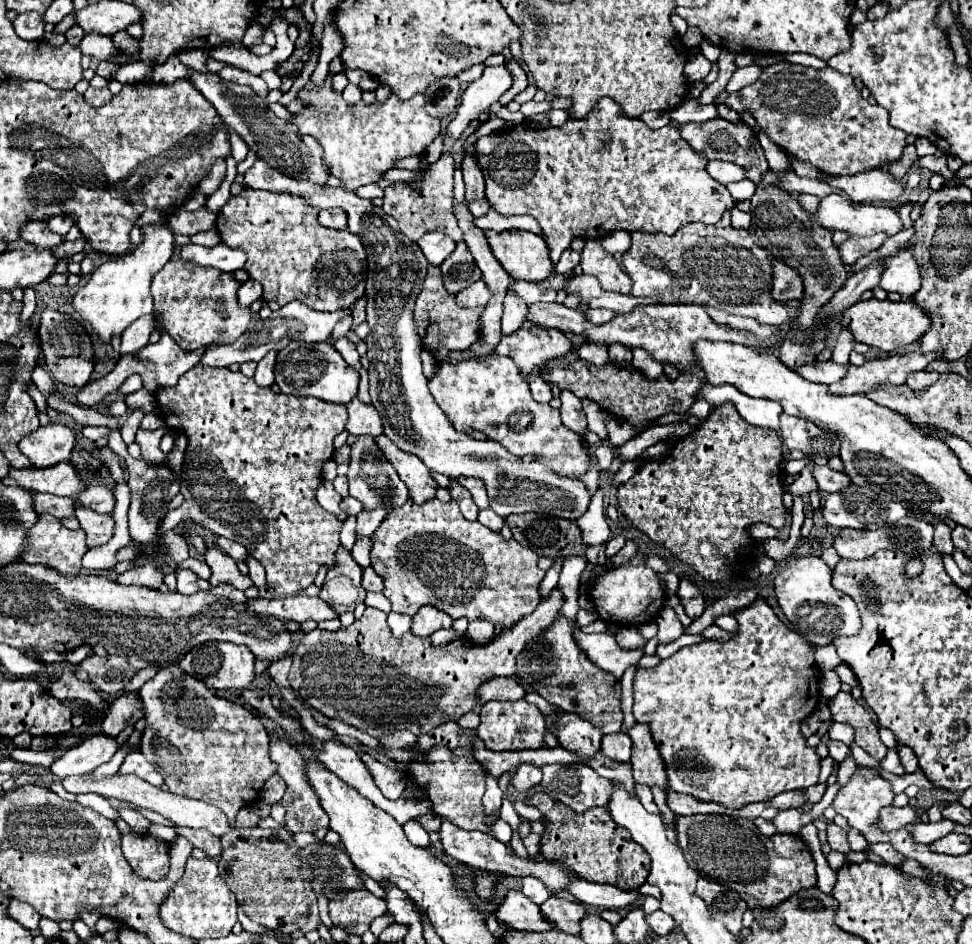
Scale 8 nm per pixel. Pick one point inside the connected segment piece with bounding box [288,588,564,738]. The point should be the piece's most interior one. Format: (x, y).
(362, 675)

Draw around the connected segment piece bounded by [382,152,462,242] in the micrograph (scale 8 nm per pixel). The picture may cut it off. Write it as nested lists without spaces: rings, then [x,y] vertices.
[[[444,152],[438,162],[428,164],[426,170],[420,172],[416,180],[410,182],[394,182],[384,188],[384,204],[382,210],[398,220],[400,232],[406,234],[410,240],[418,242],[426,232],[440,230],[452,236],[454,242],[462,240],[462,230],[454,220],[454,158],[450,152]]]

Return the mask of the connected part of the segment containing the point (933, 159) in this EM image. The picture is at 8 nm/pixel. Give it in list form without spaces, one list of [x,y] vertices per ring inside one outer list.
[[[941,152],[932,156],[920,157],[916,164],[929,169],[933,173],[942,175],[945,181],[951,180],[954,177],[954,172],[951,172],[947,167],[947,155],[945,153]]]

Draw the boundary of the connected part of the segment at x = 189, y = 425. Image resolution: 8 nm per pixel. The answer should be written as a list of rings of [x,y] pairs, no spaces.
[[[196,364],[190,372],[182,374],[178,384],[176,386],[166,386],[166,388],[158,388],[156,390],[156,412],[162,416],[164,424],[172,430],[182,430],[188,438],[188,448],[186,448],[186,454],[184,454],[184,464],[182,464],[182,474],[180,474],[180,492],[184,494],[184,504],[176,510],[170,510],[168,516],[164,518],[162,522],[162,528],[164,530],[172,530],[176,528],[178,522],[194,522],[218,536],[226,536],[234,542],[240,542],[248,552],[250,556],[254,556],[266,570],[266,576],[268,576],[268,586],[274,588],[276,594],[280,596],[292,596],[292,594],[298,594],[300,590],[308,588],[316,574],[318,574],[318,568],[320,566],[332,566],[334,564],[334,552],[336,548],[340,546],[340,528],[342,524],[338,522],[338,518],[330,512],[326,512],[314,498],[314,492],[316,492],[316,486],[322,482],[322,466],[326,460],[332,458],[334,454],[334,438],[336,434],[340,434],[346,426],[346,420],[348,420],[348,414],[346,414],[346,406],[344,404],[326,404],[324,400],[314,400],[310,396],[286,396],[286,394],[276,394],[272,392],[270,388],[258,388],[256,382],[252,378],[246,378],[242,372],[232,372],[228,368],[210,368],[210,366],[202,366],[202,364]]]

